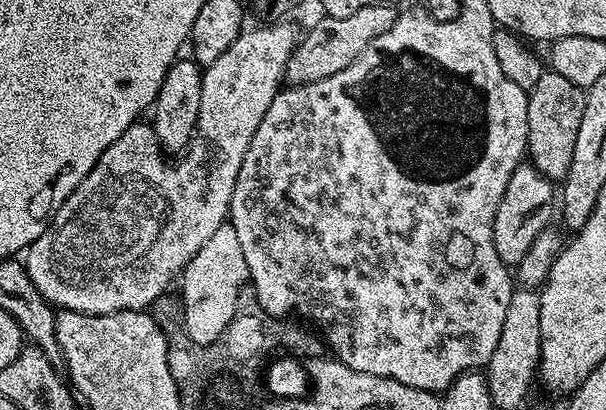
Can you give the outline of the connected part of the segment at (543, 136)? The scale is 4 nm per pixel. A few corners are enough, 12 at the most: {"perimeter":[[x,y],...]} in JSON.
{"perimeter":[[548,69],[527,95],[530,165],[562,183],[584,87]]}

